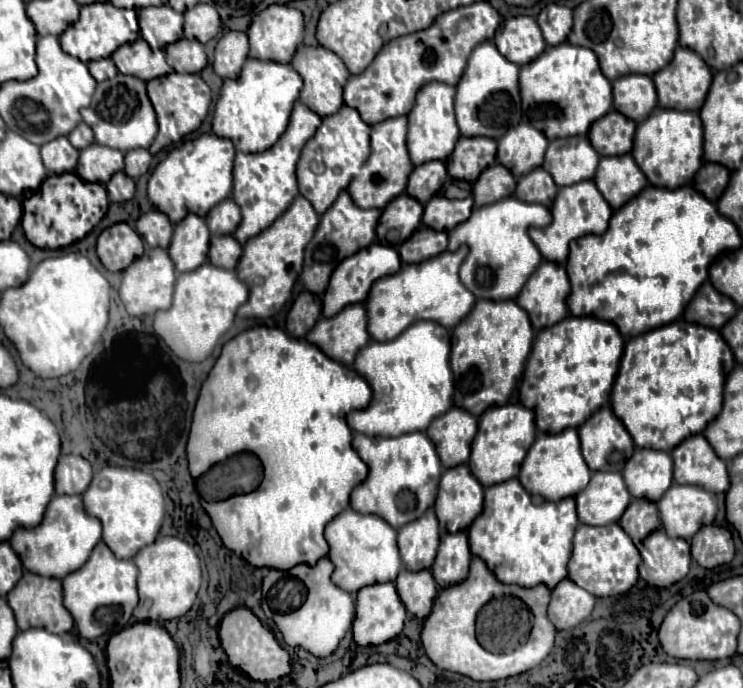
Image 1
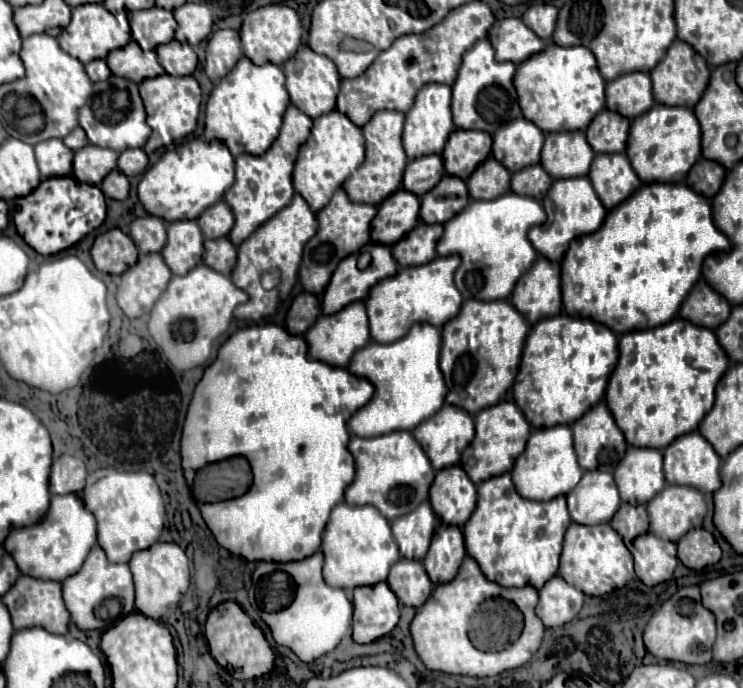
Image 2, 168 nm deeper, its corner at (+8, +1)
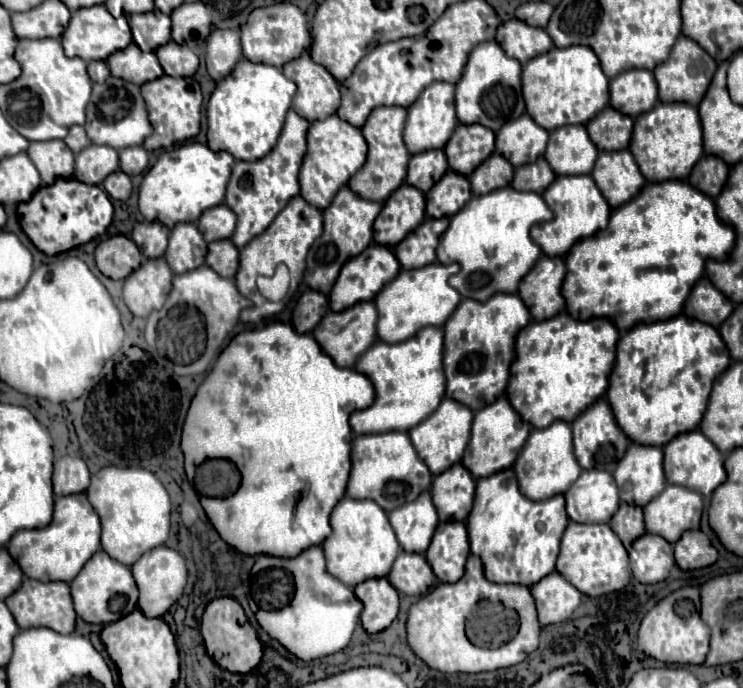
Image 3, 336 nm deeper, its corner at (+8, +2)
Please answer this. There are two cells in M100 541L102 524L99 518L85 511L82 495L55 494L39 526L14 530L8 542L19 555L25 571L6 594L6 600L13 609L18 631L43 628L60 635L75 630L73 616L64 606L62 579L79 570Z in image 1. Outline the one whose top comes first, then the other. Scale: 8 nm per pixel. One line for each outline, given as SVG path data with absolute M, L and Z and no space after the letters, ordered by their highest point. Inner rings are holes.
M54 495L46 508L43 521L39 526L14 530L9 544L19 555L24 569L33 574L62 581L68 574L75 573L90 558L91 551L102 541L102 524L96 516L85 511L82 495Z
M24 571L21 579L6 594L8 606L13 609L18 631L43 628L51 634L66 634L75 630L73 616L64 606L63 583L58 578L48 578Z

